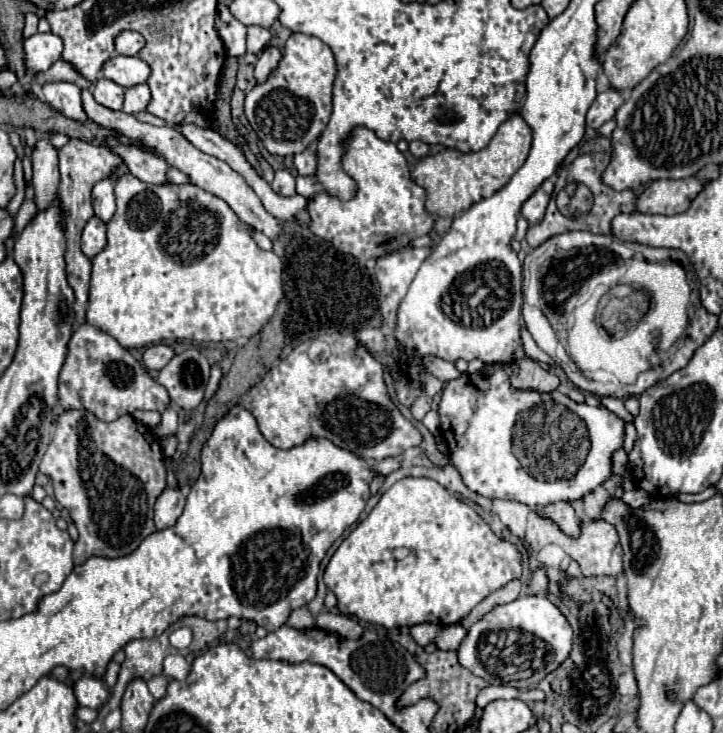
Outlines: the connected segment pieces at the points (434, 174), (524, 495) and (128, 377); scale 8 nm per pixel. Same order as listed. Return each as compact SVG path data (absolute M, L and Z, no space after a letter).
M513 113L509 121L501 123L495 137L481 151L457 153L457 149L445 149L437 155L423 157L411 171L411 177L417 185L421 185L427 191L427 211L441 217L449 217L463 213L473 203L485 197L491 197L495 191L507 185L513 173L525 163L531 149L531 135L533 131L529 129L521 113Z
M503 369L489 377L481 373L463 373L447 381L439 401L441 433L449 445L449 461L461 473L463 483L489 499L511 499L531 509L557 501L577 501L599 487L611 475L611 455L623 447L623 419L605 407L575 403L561 391L537 393L533 389L513 389Z
M89 323L77 327L69 341L69 355L59 375L59 405L55 407L55 417L65 409L89 409L99 419L113 421L119 415L131 415L137 409L163 413L169 405L167 391L151 379L147 369L113 337Z

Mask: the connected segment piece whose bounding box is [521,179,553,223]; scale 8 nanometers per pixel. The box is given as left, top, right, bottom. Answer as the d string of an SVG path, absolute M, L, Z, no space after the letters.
M547 179L547 181L543 181L539 185L539 189L533 193L533 197L529 197L525 201L525 205L521 205L521 215L529 223L541 221L541 217L545 215L545 209L547 209L547 203L549 203L551 193L553 193L553 183L551 183L551 179Z

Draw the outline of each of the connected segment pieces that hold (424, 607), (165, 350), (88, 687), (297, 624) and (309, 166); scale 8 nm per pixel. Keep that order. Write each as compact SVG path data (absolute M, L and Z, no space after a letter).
M407 477L389 487L367 519L343 539L323 573L323 581L335 593L337 609L343 615L355 615L359 621L377 623L385 629L411 627L413 623L461 623L489 593L519 577L519 549L513 543L499 539L473 507L427 477Z
M153 345L153 347L145 349L145 353L143 353L143 365L147 369L159 371L159 369L163 369L169 363L169 359L173 355L175 355L175 351L171 347L167 347L167 345Z
M91 677L77 679L73 683L73 693L75 693L77 701L89 709L99 709L109 697L109 691L107 691L103 679L91 679Z
M301 607L301 609L295 609L287 621L289 627L293 629L313 629L315 627L315 621L313 621L313 615L309 613L307 607Z
M307 147L303 153L295 155L295 167L299 175L313 175L317 167L317 157L315 157L315 147Z

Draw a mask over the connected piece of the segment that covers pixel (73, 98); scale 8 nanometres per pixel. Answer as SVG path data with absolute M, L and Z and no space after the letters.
M49 83L41 89L43 101L73 121L89 121L81 105L81 89L73 83Z

